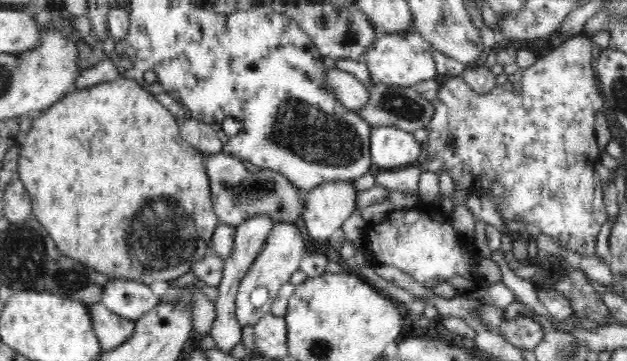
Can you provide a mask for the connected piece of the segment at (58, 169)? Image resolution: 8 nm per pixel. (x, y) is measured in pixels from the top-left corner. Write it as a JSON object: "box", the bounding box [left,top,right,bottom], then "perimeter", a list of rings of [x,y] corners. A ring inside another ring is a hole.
{"box":[18,78,221,285],"perimeter":[[[116,78],[112,82],[104,82],[90,86],[85,90],[77,89],[70,95],[64,96],[50,108],[43,110],[33,122],[33,126],[26,136],[26,142],[18,146],[18,174],[30,193],[32,202],[32,216],[40,221],[40,225],[48,230],[58,251],[67,257],[82,260],[85,265],[96,271],[107,274],[112,279],[142,282],[146,285],[152,282],[172,282],[183,274],[188,274],[196,262],[200,262],[205,255],[212,254],[212,238],[215,229],[221,224],[218,215],[213,211],[210,179],[205,168],[205,158],[202,153],[186,143],[179,134],[179,125],[170,113],[158,100],[155,94],[145,90],[136,81],[128,78]]]}

